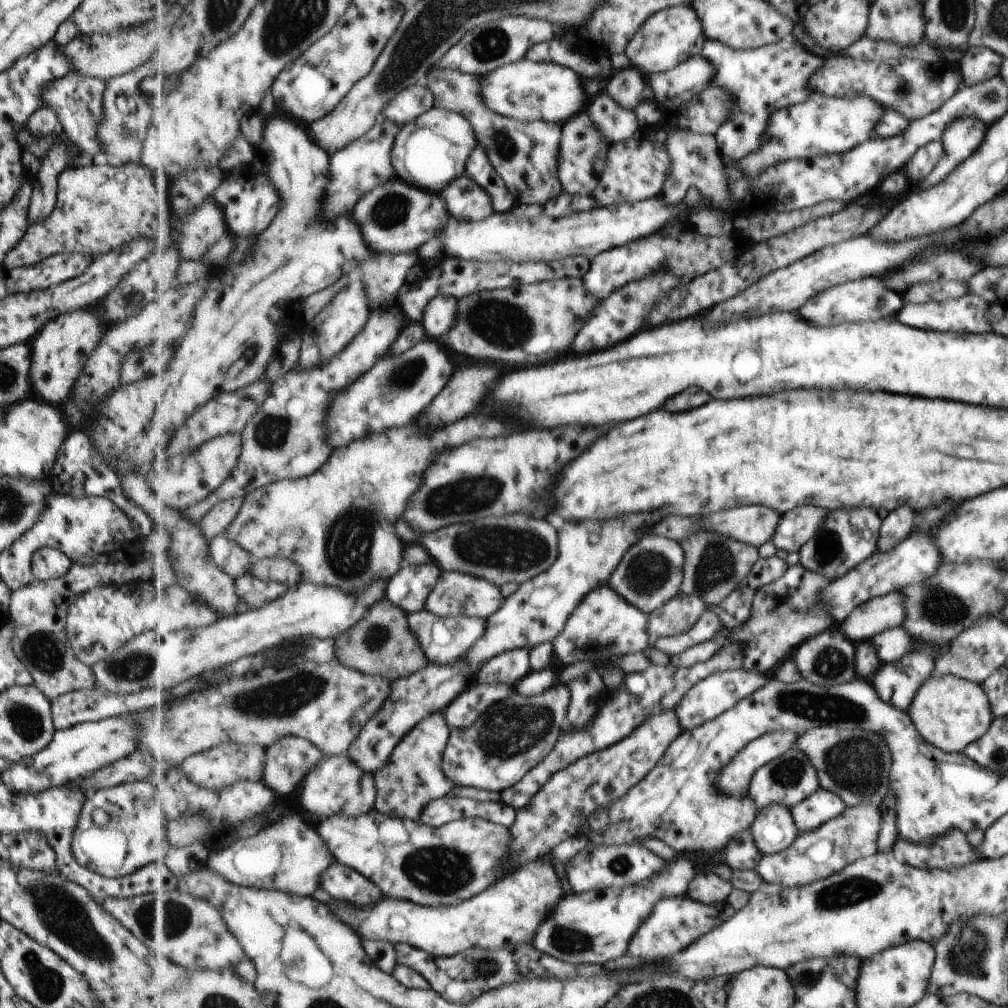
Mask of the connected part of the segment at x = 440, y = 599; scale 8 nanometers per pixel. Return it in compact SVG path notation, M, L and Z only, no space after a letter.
M444 571L438 580L434 592L430 594L426 602L426 610L440 617L479 617L487 619L493 617L505 602L502 588L494 582L475 575L455 571Z

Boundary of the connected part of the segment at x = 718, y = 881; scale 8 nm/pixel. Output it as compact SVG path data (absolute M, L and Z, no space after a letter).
M711 872L701 873L692 881L688 895L695 900L712 905L726 902L733 889L731 880L727 882Z

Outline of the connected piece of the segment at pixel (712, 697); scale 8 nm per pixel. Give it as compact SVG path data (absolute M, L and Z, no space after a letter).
M733 669L730 671L719 671L710 677L698 682L689 693L683 697L681 704L674 710L683 731L690 731L706 722L715 720L725 711L738 705L744 698L751 696L756 690L763 688L769 681L771 675L757 671Z

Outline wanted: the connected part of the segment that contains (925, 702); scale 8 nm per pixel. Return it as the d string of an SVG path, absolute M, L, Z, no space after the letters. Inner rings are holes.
M933 672L925 681L906 712L910 721L914 724L921 737L939 750L949 753L963 753L967 746L983 738L991 726L992 718L991 706L982 687L974 683L949 673L937 676Z

